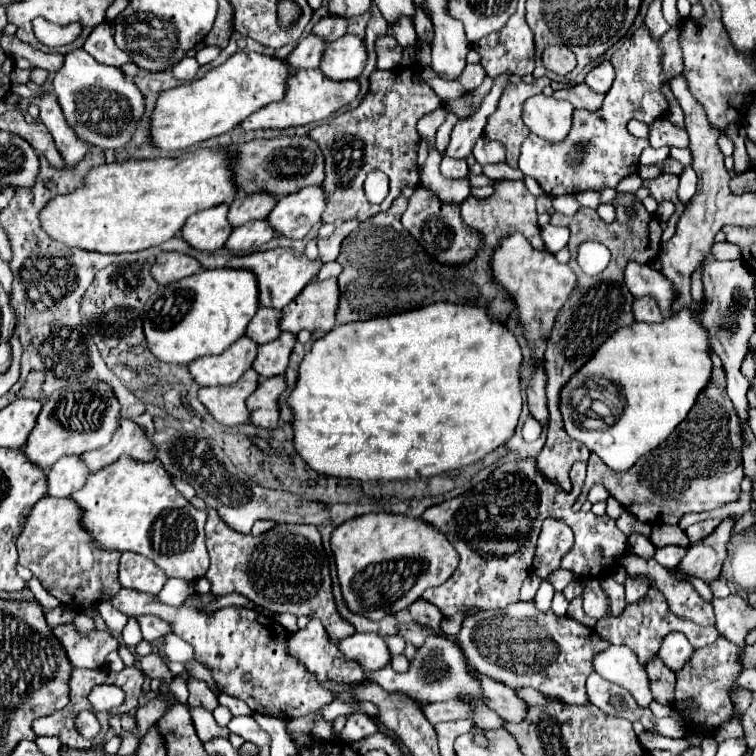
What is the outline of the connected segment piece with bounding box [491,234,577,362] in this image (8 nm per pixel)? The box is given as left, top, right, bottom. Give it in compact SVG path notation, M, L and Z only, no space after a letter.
M513 234L497 246L491 266L495 280L505 286L505 290L513 296L515 306L519 310L519 320L525 326L525 338L531 342L535 356L541 362L545 352L545 340L551 334L555 316L577 284L573 270L567 264L559 264L551 252L531 248L531 244L521 234Z

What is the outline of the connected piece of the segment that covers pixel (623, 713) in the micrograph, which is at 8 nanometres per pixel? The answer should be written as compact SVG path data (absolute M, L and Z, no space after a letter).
M597 672L589 674L587 678L587 696L589 702L595 704L605 714L611 714L615 718L627 718L629 722L639 720L647 730L653 730L655 726L655 716L651 714L649 708L641 708L635 702L635 698L627 694L627 690L615 686L613 682L607 682Z

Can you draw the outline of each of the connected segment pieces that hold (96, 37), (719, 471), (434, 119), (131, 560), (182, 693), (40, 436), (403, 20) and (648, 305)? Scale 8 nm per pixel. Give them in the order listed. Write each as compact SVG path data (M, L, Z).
M107 22L103 26L99 26L99 30L91 32L91 36L87 38L83 50L87 50L101 64L121 68L123 64L131 62L131 56L115 46L115 42L111 38L111 28L107 26Z
M711 352L713 358L713 376L711 384L699 394L695 406L691 408L689 416L673 430L673 434L655 450L643 454L629 470L615 472L597 458L595 452L589 456L589 466L582 491L573 505L574 511L579 511L587 501L587 493L593 484L602 483L609 491L609 494L617 502L621 502L631 514L635 514L641 522L649 524L677 524L679 518L685 512L703 512L713 510L719 506L725 506L729 502L735 502L739 498L739 484L743 480L743 462L741 462L741 438L739 438L739 422L735 418L735 410L731 406L731 400L727 398L727 378L721 358Z
M439 108L439 110L435 110L435 112L427 114L427 116L423 116L423 118L419 120L419 126L417 126L421 138L433 142L437 128L445 122L445 116L447 116L447 110L445 110L445 108Z
M123 552L119 564L119 582L125 588L157 594L167 582L167 574L155 566L147 556L135 552Z
M175 676L175 678L173 678L173 682L171 682L171 692L177 696L179 702L185 704L189 692L187 692L187 684L185 684L185 680L183 680L181 676Z
M85 380L59 388L45 402L35 428L27 438L25 456L43 470L49 470L61 456L85 454L99 446L107 446L107 442L113 438L119 418L121 404L107 382Z
M399 16L397 22L393 22L389 28L391 28L393 38L395 38L403 48L407 48L407 46L415 46L417 36L415 36L413 20L411 20L409 16Z
M639 298L633 304L633 314L637 322L661 322L663 314L659 306L655 306L653 298Z

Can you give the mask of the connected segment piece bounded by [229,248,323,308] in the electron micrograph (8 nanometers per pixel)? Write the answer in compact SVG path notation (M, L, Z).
M273 248L265 252L251 252L245 256L233 256L229 258L231 268L249 268L257 274L259 282L259 302L261 306L271 308L285 308L321 270L323 262L321 258L309 260L305 254L293 250L293 248Z

